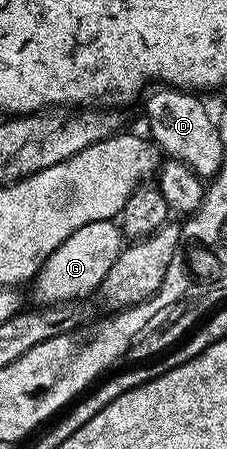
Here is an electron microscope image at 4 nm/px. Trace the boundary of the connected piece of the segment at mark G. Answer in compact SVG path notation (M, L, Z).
M113 219L92 221L88 225L80 225L64 245L60 245L39 267L32 279L34 295L42 305L52 303L68 303L81 300L81 295L90 295L99 290L116 257L120 257L124 246L121 226Z

